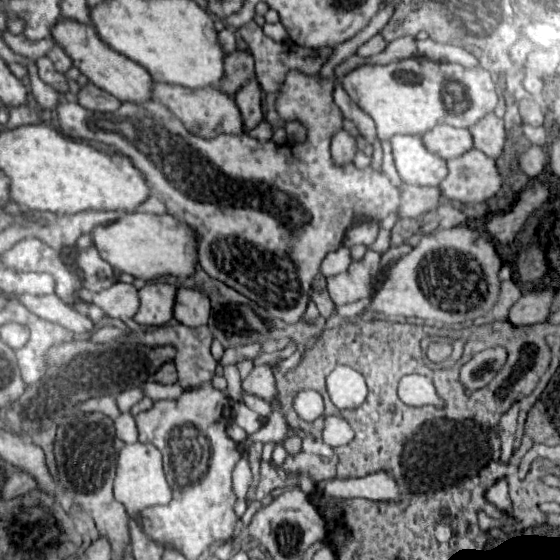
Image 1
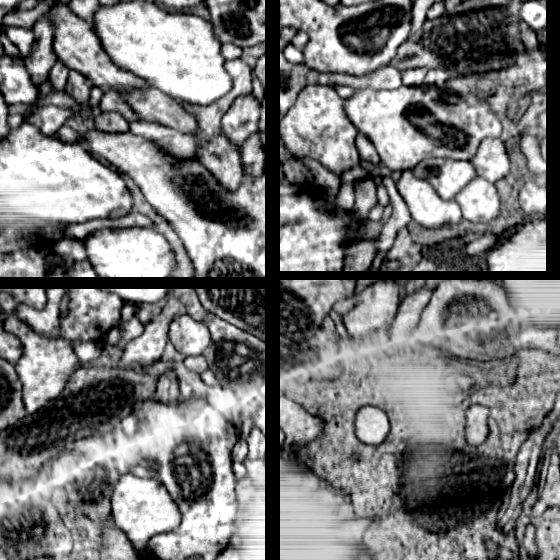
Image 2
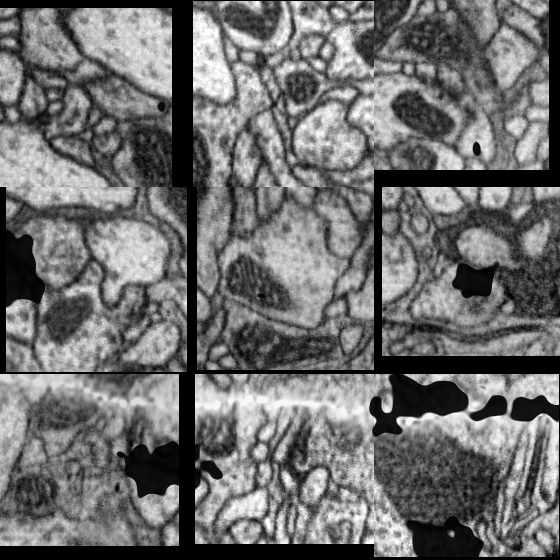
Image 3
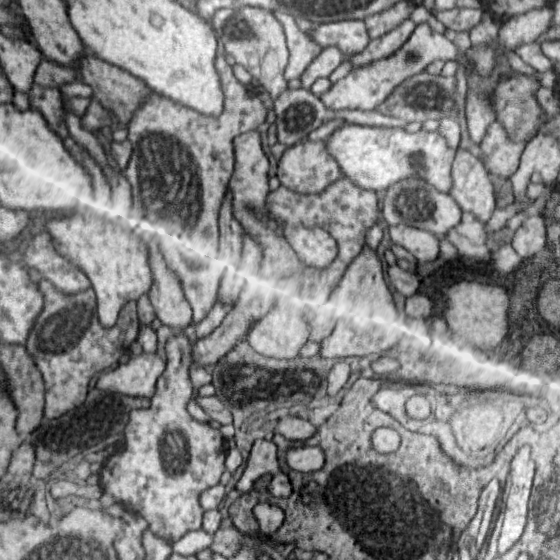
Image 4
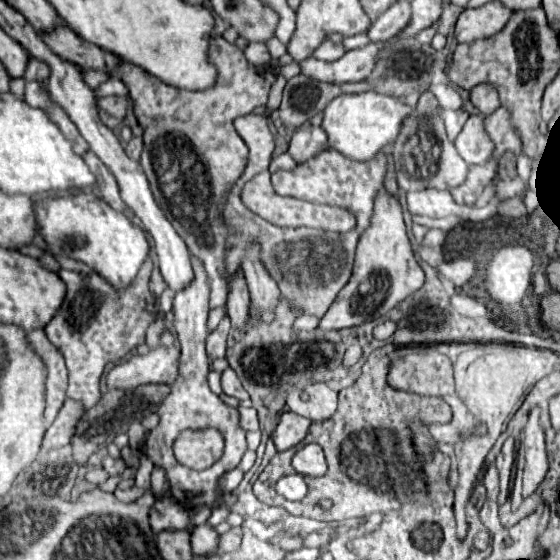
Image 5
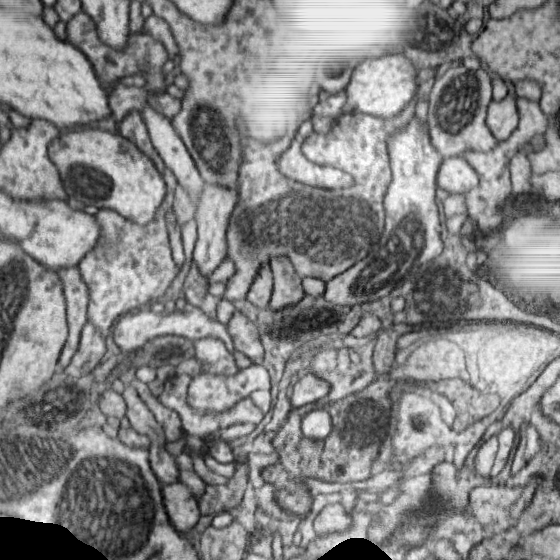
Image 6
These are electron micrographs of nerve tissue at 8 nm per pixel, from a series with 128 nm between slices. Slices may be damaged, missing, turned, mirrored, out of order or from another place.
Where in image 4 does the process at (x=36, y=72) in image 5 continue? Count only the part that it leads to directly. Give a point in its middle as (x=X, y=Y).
(x=48, y=74)

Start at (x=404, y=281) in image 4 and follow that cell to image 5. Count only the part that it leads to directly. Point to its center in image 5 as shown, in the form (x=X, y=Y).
(x=434, y=257)

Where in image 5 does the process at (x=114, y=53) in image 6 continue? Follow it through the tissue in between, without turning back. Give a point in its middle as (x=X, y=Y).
(x=115, y=105)

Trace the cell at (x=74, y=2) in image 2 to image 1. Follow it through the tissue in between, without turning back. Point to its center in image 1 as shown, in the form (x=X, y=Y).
(x=73, y=6)

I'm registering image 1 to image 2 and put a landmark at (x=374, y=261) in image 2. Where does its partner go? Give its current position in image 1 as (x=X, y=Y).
(x=368, y=233)

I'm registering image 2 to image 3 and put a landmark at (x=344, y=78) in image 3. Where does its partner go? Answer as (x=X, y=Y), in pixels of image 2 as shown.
(x=327, y=72)

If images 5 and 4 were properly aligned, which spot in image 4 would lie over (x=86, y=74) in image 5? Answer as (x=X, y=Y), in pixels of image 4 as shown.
(x=81, y=81)

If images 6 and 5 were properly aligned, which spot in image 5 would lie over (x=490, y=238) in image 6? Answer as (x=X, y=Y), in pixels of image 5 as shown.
(x=467, y=263)

